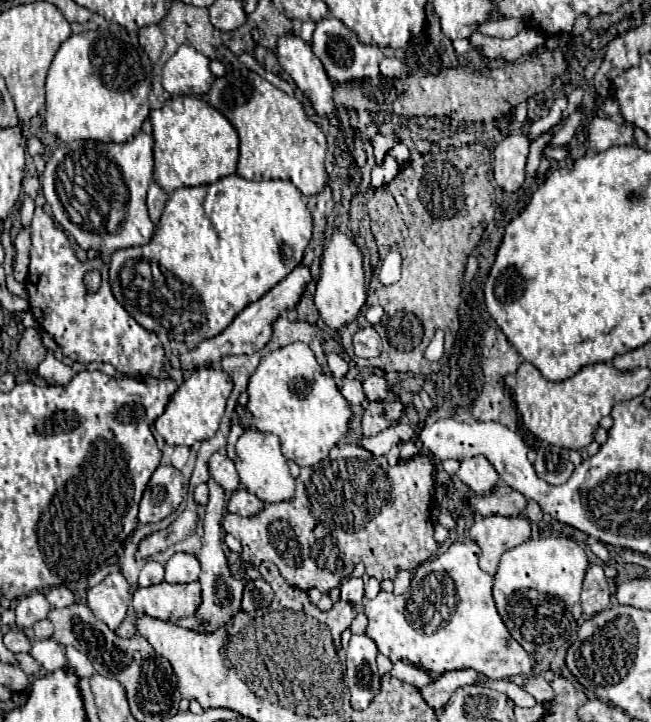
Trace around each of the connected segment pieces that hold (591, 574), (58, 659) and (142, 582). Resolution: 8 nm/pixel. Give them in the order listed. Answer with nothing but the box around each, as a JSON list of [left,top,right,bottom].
[[581,565,611,615],[31,639,67,673],[139,561,163,587]]

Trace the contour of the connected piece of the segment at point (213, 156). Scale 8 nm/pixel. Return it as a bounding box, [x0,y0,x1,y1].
[151,95,239,193]

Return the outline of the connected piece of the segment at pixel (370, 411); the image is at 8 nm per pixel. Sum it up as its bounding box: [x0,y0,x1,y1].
[361,401,401,435]

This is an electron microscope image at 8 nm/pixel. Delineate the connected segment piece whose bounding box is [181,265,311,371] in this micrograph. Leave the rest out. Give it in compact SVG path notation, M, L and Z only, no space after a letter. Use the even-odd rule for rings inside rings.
M299 265L297 269L293 269L293 273L289 273L281 283L277 283L267 295L263 295L259 301L247 305L233 321L231 325L221 331L219 335L215 335L213 339L207 339L207 341L201 341L193 351L181 355L181 367L185 371L189 369L195 369L197 365L205 365L205 363L213 363L213 361L219 361L221 357L225 355L239 355L239 353L255 353L257 349L261 349L269 337L271 337L271 323L277 319L277 315L283 311L283 309L289 309L293 305L297 305L301 293L303 293L303 287L311 281L311 273L305 265Z

